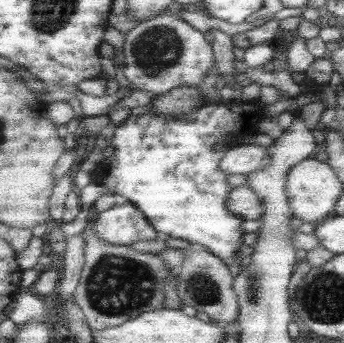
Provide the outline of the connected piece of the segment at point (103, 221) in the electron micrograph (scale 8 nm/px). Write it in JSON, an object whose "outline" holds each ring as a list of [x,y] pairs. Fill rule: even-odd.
{"outline":[[[126,200],[99,213],[92,226],[103,241],[113,245],[133,245],[141,240],[151,241],[160,237],[160,232],[144,211]]]}

